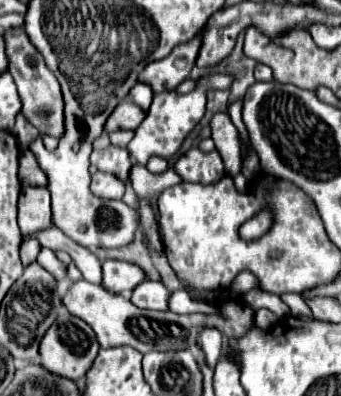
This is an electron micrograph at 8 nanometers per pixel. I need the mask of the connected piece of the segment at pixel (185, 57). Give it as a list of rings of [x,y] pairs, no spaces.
[[[204,29],[194,39],[174,47],[174,51],[166,59],[160,59],[158,63],[150,63],[150,67],[142,71],[140,83],[148,83],[152,91],[176,89],[190,75],[196,63],[198,51],[202,47],[202,33]]]

